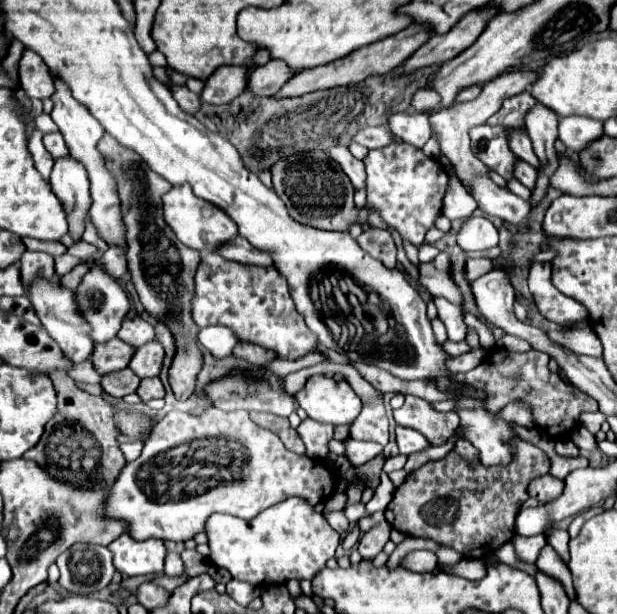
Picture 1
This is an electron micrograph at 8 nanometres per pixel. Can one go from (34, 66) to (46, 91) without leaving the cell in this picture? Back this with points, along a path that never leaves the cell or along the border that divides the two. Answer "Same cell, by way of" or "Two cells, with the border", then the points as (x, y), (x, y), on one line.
Same cell, by way of (46, 78)

